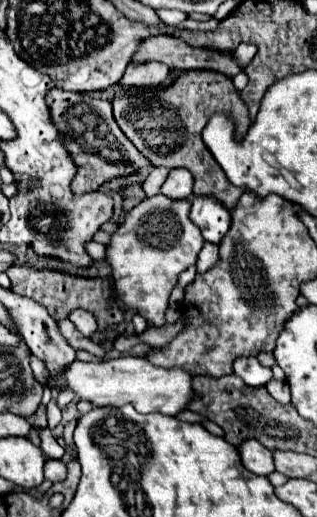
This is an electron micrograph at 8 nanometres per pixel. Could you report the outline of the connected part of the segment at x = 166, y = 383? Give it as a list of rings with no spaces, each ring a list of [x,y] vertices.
[[[120,357],[100,363],[74,361],[58,377],[66,381],[66,391],[74,391],[78,397],[92,401],[92,405],[96,407],[120,407],[130,403],[138,413],[164,413],[176,417],[188,407],[188,403],[196,395],[192,387],[192,375],[188,371],[184,371],[182,367],[164,369],[152,365],[148,359],[142,357]]]

